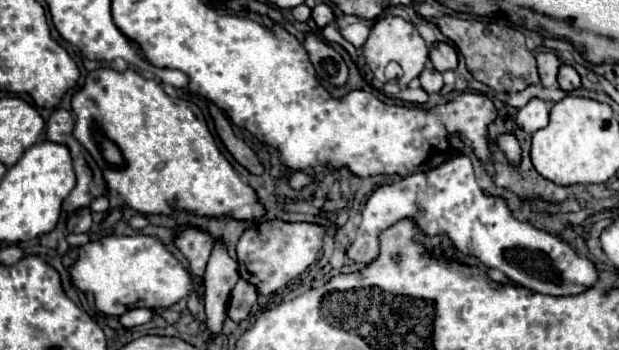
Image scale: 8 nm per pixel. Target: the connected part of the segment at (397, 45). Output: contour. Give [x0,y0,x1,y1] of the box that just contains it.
[362,16,429,84]

